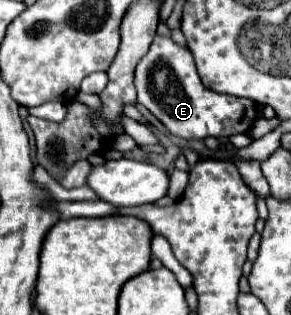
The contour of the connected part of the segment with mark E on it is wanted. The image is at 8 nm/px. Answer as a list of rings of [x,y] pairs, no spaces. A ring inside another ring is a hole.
[[[154,37],[150,51],[136,65],[134,85],[138,91],[138,103],[144,105],[158,121],[162,121],[172,135],[186,141],[246,133],[248,127],[244,125],[244,119],[248,109],[252,113],[250,127],[256,121],[256,103],[252,99],[220,95],[206,89],[196,73],[192,53],[186,47],[174,43],[170,37]]]

